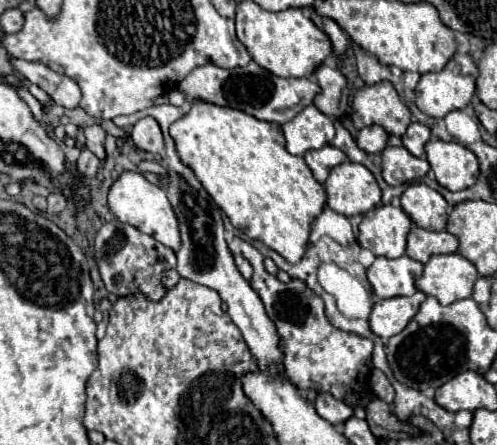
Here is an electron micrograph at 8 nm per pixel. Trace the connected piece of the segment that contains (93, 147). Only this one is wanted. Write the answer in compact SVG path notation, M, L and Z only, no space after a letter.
M93 124L93 126L85 126L85 136L87 136L87 142L85 146L99 158L99 160L105 160L107 154L105 154L105 130L99 126L99 124Z

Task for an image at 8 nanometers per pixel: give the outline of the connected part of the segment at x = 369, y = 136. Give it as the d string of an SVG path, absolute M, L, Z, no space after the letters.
M367 126L367 128L363 128L359 132L357 144L367 154L377 154L377 152L383 152L383 148L387 146L387 138L389 138L389 134L385 132L385 128L381 128L381 126Z

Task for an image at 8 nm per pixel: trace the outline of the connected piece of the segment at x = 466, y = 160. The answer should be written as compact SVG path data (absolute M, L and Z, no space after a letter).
M429 140L429 144L425 144L425 152L427 162L443 188L459 192L477 182L479 160L467 146L459 142Z

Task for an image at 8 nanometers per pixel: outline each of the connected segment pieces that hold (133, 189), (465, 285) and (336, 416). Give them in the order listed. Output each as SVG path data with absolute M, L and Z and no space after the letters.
M123 172L123 176L119 176L117 182L109 190L109 208L121 222L131 224L137 230L153 236L157 242L165 244L173 252L179 250L181 236L179 236L177 216L175 216L167 196L165 196L165 192L159 186L147 182L147 178L143 174L139 174L139 172Z
M441 254L433 256L423 270L423 276L417 280L417 290L427 296L435 296L439 304L447 306L455 300L469 298L473 286L479 278L479 272L473 262L461 254Z
M319 394L317 396L317 402L315 402L315 410L317 414L327 420L329 424L345 424L351 416L353 416L353 408L347 406L345 402L341 400L335 400L333 396L329 394Z

